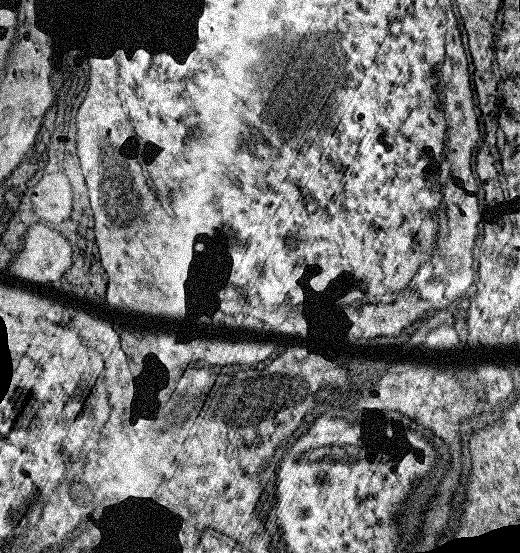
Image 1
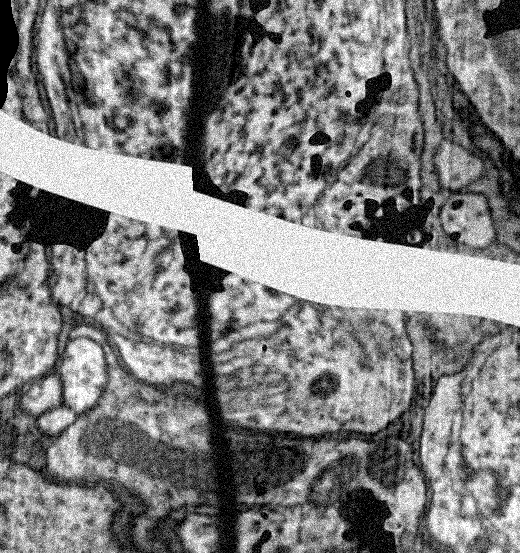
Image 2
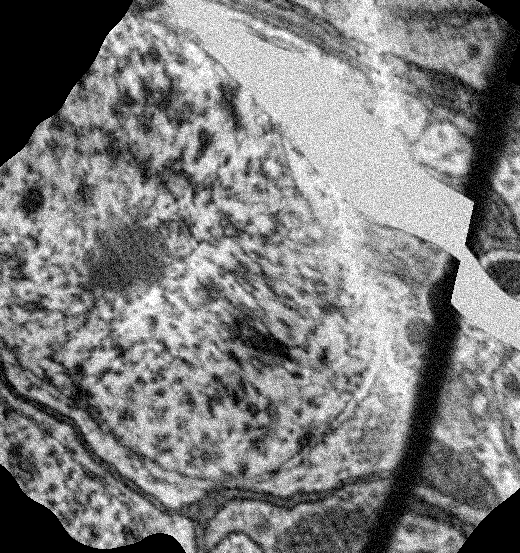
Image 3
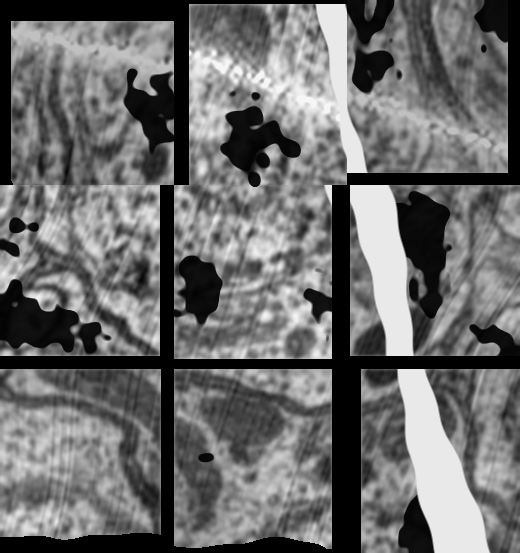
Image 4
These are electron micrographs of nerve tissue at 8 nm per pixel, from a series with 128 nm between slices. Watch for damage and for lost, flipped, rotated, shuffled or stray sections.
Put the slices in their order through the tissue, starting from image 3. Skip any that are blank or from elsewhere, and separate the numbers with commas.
3, 4, 2, 1

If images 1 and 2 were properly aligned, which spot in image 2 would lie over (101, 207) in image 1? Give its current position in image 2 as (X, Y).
(417, 177)

